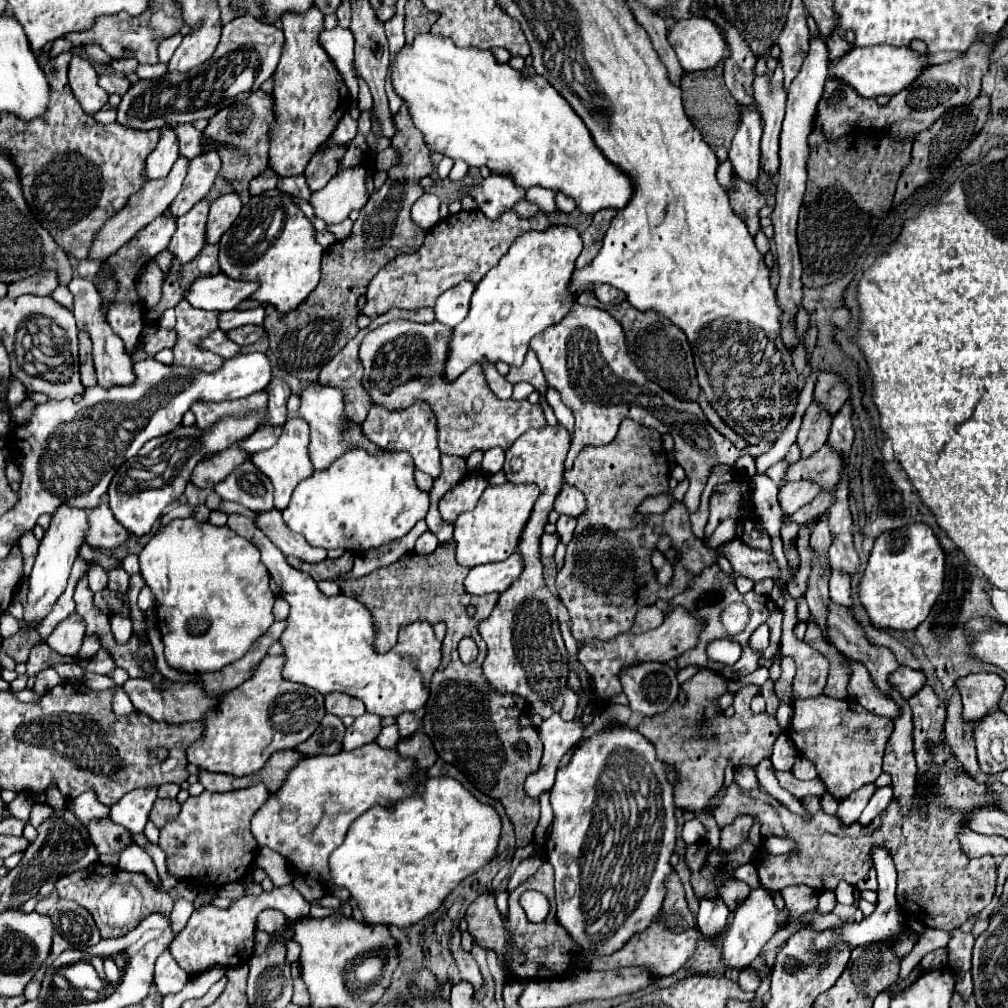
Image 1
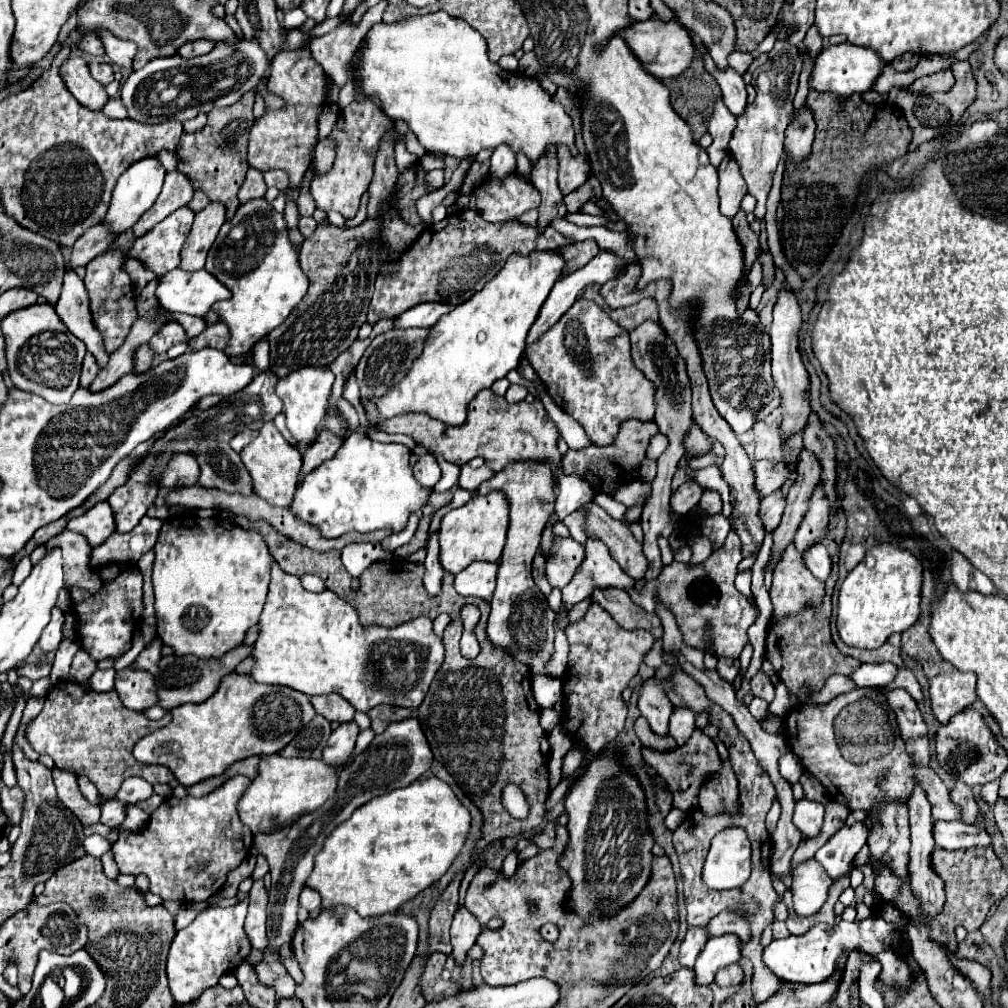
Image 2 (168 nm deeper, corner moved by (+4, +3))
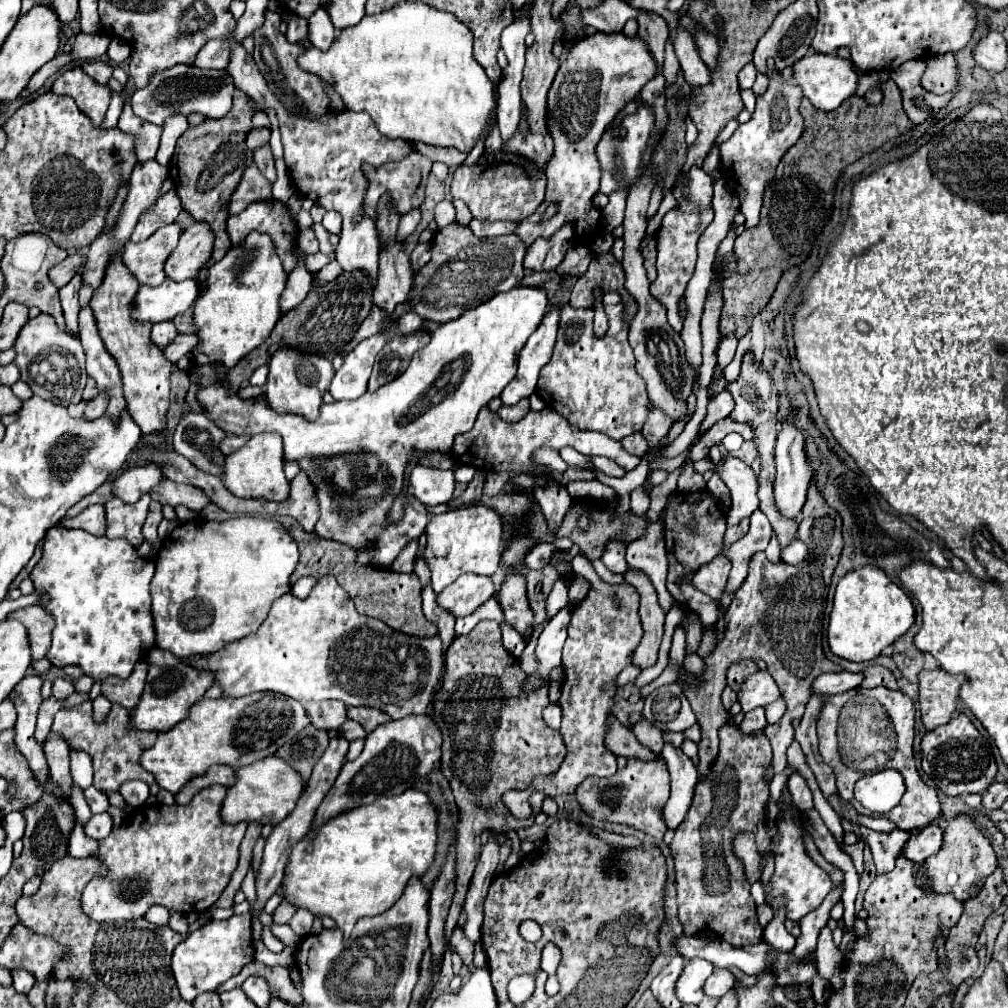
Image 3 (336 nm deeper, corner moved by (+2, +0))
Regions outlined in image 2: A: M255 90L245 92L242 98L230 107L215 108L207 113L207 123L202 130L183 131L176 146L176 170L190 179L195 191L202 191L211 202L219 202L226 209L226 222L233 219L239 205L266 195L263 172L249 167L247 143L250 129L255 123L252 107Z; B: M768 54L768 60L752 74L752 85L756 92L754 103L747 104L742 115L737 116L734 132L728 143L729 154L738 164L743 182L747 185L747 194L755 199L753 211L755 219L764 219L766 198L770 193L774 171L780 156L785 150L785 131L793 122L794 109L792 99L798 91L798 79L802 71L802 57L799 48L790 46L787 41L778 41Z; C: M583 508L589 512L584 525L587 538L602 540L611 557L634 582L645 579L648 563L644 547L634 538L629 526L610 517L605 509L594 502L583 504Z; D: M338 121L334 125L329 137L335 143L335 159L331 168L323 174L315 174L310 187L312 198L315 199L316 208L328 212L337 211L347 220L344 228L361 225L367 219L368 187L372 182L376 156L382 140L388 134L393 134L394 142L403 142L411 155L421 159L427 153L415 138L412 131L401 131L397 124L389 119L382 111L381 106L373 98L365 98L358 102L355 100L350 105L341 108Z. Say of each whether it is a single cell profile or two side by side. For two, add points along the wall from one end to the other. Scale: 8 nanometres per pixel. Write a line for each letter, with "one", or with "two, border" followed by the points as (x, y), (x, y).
A: two, border (249, 167), (237, 192), (236, 196), (239, 204)
B: one
C: one
D: two, border (366, 190), (361, 196), (355, 215), (347, 220)

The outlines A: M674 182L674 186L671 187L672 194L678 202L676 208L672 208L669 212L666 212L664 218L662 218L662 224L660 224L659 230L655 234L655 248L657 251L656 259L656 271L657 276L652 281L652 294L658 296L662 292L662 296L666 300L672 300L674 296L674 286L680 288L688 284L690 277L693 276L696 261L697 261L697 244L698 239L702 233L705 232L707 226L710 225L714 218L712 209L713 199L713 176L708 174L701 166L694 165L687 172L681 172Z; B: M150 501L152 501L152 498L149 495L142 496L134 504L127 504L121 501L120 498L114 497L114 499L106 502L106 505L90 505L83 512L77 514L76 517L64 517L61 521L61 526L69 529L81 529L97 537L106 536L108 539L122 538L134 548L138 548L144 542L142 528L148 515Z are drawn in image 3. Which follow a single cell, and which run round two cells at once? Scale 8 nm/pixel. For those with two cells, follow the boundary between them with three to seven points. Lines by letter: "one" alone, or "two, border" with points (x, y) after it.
A: one
B: two, border (105, 505), (106, 520), (106, 535)

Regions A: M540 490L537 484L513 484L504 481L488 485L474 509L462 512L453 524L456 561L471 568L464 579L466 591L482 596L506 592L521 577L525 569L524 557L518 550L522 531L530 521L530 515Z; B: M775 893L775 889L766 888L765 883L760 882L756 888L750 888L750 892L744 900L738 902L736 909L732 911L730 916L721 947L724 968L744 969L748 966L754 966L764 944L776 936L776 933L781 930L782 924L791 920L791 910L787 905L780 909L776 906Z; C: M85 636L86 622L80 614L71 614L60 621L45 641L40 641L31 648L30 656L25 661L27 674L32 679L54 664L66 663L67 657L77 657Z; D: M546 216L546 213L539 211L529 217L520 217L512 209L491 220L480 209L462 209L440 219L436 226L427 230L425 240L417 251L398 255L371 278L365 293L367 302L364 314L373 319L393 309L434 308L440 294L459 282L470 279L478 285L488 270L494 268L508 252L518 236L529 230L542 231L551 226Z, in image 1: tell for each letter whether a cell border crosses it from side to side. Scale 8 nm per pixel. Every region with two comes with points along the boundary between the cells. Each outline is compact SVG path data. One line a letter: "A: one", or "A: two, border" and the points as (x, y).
A: two, border (517, 550), (499, 561), (482, 563), (471, 568)
B: one
C: two, border (45, 640), (52, 649), (66, 657)
D: one

